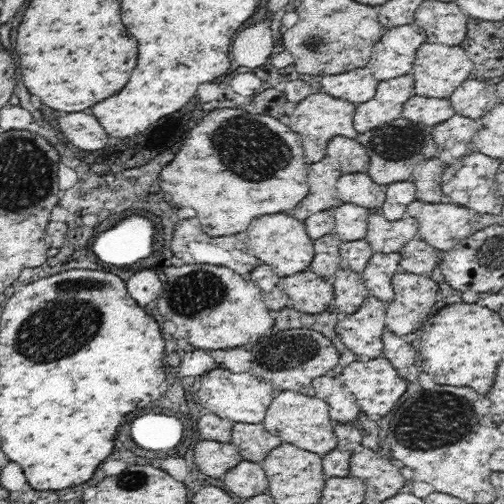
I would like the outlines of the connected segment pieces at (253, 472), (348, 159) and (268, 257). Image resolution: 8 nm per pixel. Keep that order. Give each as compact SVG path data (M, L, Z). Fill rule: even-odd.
M241 461L220 479L224 482L226 492L244 500L258 496L269 488L267 476L260 463Z
M343 136L331 138L325 154L339 162L342 175L366 172L369 169L369 154L356 139Z
M287 212L267 214L262 218L256 218L250 224L250 228L246 230L246 234L248 238L245 239L245 242L252 248L250 251L254 252L253 256L270 266L278 278L308 270L314 259L314 240L308 236L305 223L290 216Z

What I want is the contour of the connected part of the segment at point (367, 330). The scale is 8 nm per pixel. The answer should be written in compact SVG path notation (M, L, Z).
M369 295L358 312L337 322L335 331L340 340L361 359L382 356L382 335L387 330L385 314L388 305L389 303Z

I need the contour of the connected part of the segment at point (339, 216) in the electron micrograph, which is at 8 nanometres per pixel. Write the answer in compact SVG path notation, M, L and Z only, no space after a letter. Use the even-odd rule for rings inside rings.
M343 203L333 211L335 216L335 233L341 242L352 242L366 238L369 227L367 208L354 203Z

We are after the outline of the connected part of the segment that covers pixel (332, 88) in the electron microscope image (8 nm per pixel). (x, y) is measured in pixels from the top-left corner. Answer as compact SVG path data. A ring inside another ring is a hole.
M367 66L340 74L323 76L321 79L323 93L358 105L374 98L378 83Z

